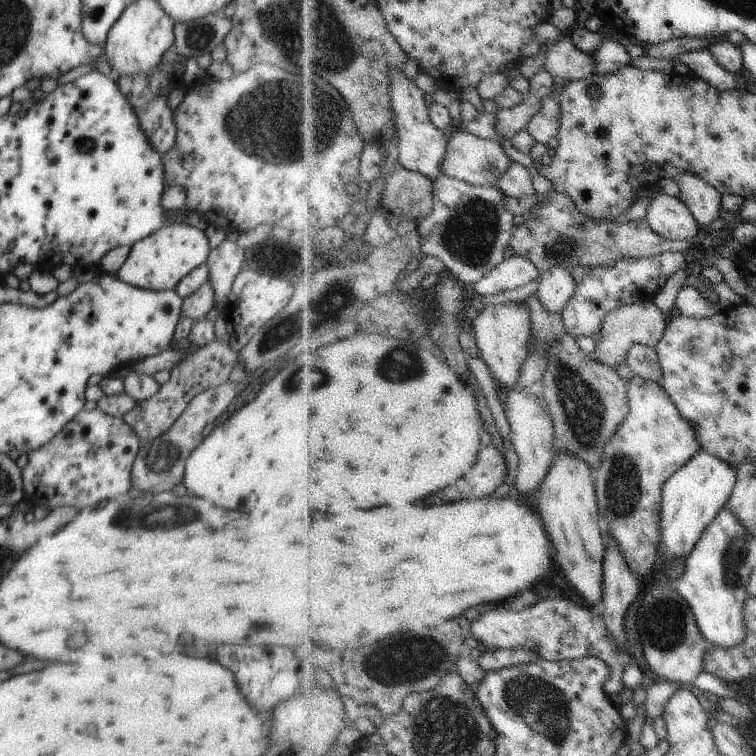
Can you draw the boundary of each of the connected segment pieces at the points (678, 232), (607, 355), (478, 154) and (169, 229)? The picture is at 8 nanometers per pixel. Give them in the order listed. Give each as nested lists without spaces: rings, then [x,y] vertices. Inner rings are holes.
[[[666,193],[654,198],[647,219],[658,234],[673,241],[694,241],[702,230],[702,224],[681,197]]]
[[[653,299],[642,300],[642,302],[636,302],[614,310],[606,319],[602,330],[602,338],[597,344],[596,358],[614,369],[624,366],[628,363],[628,356],[634,344],[657,347],[662,342],[662,338],[665,337],[667,332],[669,319],[670,316],[662,312]]]
[[[459,129],[448,144],[448,156],[444,160],[444,174],[450,178],[457,178],[476,186],[496,186],[506,176],[512,166],[512,158],[508,156],[502,142],[496,139],[486,139],[476,134]]]
[[[171,222],[160,226],[148,237],[131,246],[126,262],[118,270],[116,277],[132,286],[148,290],[175,290],[178,282],[192,270],[206,263],[211,250],[205,231],[184,224]]]

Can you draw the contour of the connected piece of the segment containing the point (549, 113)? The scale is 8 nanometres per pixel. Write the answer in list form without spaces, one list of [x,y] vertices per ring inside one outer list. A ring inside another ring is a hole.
[[[548,99],[548,105],[542,109],[542,112],[532,120],[532,124],[527,128],[536,136],[536,140],[545,145],[555,144],[560,128],[562,128],[562,105],[561,102],[555,102]]]

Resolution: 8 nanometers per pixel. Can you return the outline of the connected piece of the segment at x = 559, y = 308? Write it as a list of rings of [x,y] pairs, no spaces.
[[[554,266],[552,270],[544,272],[539,294],[548,312],[563,313],[577,293],[577,286],[575,272],[564,266]]]

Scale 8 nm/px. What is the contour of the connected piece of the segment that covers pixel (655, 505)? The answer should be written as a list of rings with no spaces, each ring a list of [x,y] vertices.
[[[635,375],[629,382],[630,387],[630,414],[614,438],[606,444],[604,460],[596,470],[597,495],[601,506],[603,524],[612,534],[612,538],[622,548],[630,568],[642,577],[652,570],[656,560],[661,558],[660,544],[662,544],[662,512],[664,512],[664,489],[666,483],[682,470],[692,458],[703,450],[702,442],[698,438],[698,430],[692,422],[688,422],[666,390],[663,383],[642,378]]]

